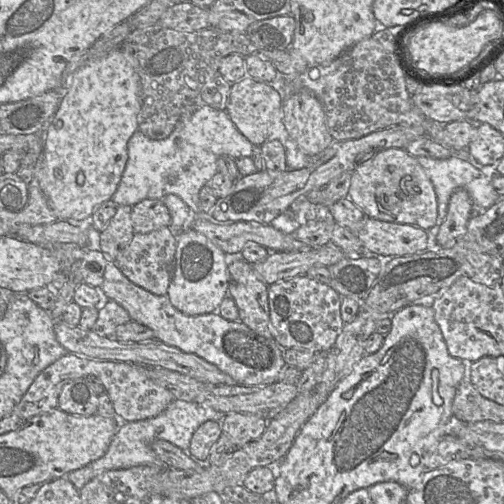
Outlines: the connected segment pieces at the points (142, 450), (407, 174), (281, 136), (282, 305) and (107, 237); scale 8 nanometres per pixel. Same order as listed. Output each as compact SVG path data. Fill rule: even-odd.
M175 399L156 417L146 420L122 422L106 453L101 458L68 473L64 478L68 479L76 489L80 490L94 477L106 471L149 464L162 465L151 448L151 444L155 440L166 440L181 450L188 451L191 438L196 429L206 421L219 421L224 414L209 406Z
M404 149L381 150L351 172L347 198L368 218L407 224L429 231L438 225L438 204L434 186L417 158Z
M244 78L231 84L230 95L225 112L249 142L260 146L267 141L278 140L286 142L289 135L283 123L283 94L271 83L265 83L252 78Z
M297 276L268 285L269 329L283 349L329 351L345 323L341 316L342 296L330 286L307 276Z
M119 206L107 226L100 231L100 251L111 260L118 257L135 234L131 212L132 206Z

